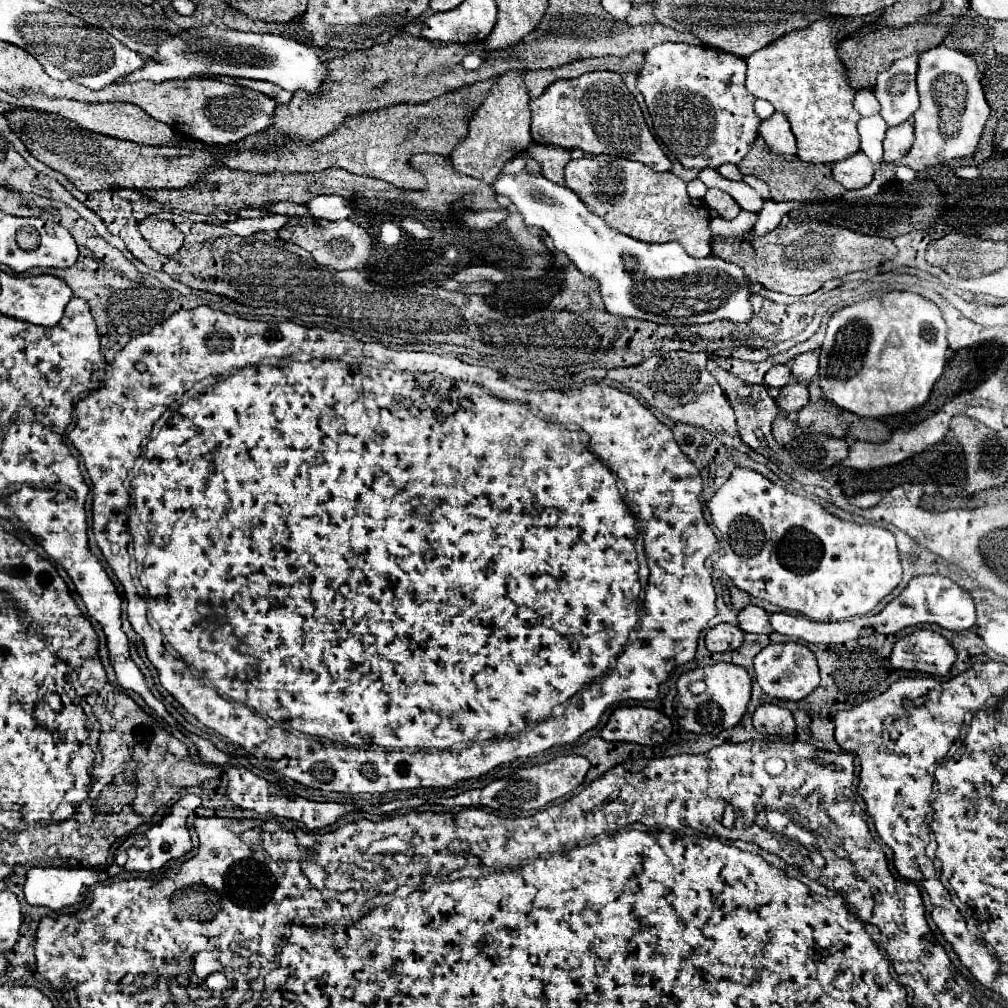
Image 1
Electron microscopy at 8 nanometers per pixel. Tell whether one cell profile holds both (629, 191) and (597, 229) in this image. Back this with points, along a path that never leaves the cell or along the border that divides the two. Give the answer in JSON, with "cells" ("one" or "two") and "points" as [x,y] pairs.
{"cells":"two","points":[[584,203],[591,209],[591,212],[604,218],[604,221],[607,221],[609,226],[620,230],[628,236]]}

